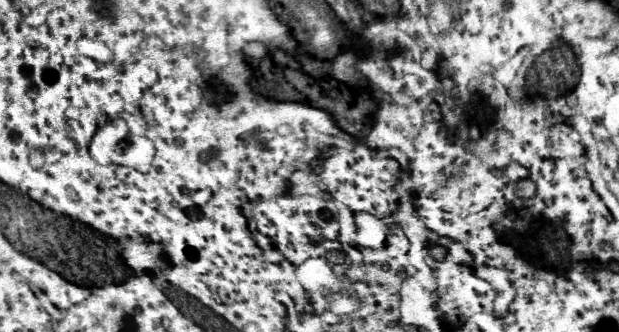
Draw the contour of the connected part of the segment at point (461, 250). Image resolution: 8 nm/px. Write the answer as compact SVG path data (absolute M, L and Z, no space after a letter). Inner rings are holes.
M452 239L455 241L455 244L457 244L456 247L447 247L448 252L452 253L452 258L456 263L459 264L467 264L469 266L472 266L472 254L474 256L474 253L470 253L468 249L466 249L466 245L462 243L462 241L458 241L458 239ZM471 254L471 255L467 255ZM469 257L469 259L467 258Z

